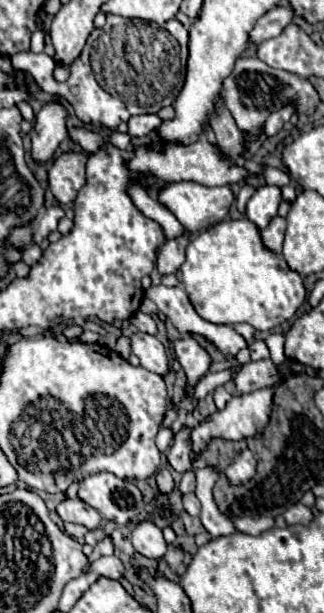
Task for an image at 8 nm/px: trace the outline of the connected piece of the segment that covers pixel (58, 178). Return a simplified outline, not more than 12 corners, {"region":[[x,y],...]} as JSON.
{"region":[[63,153],[49,169],[55,199],[71,203],[85,185],[87,153]]}

